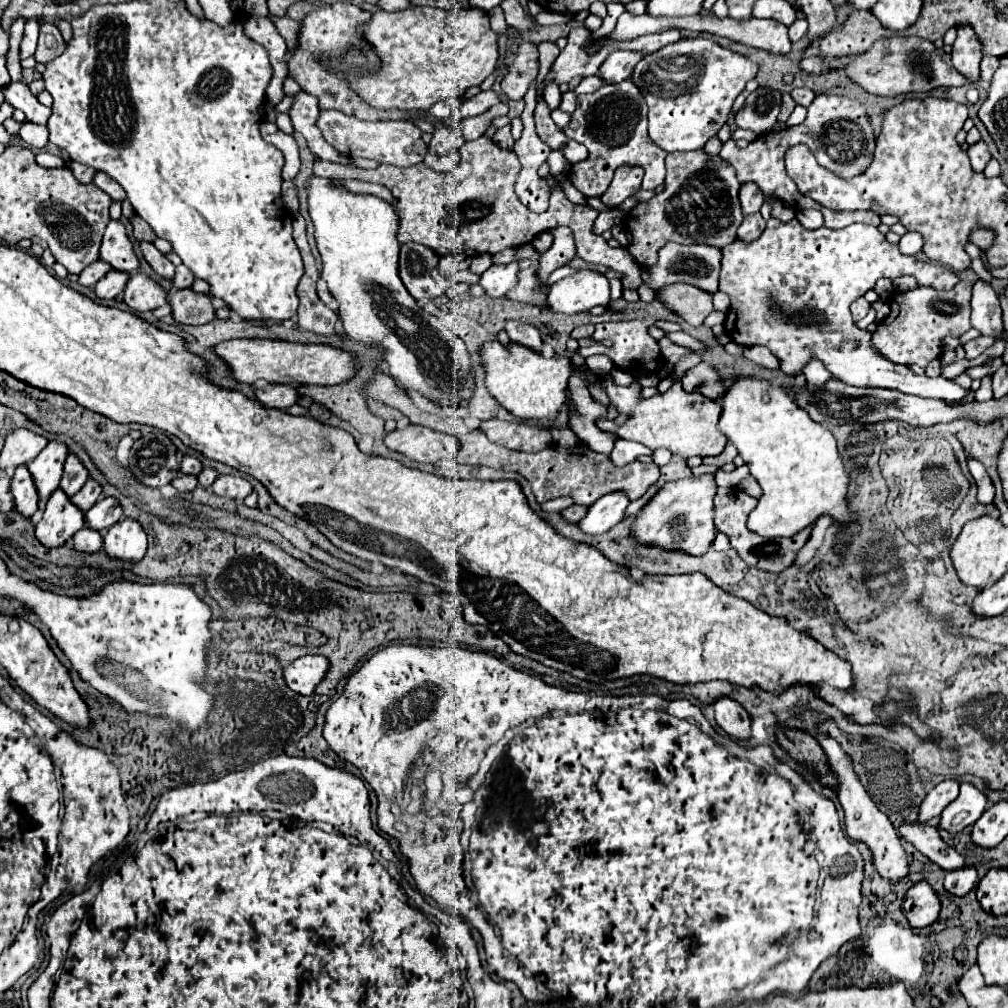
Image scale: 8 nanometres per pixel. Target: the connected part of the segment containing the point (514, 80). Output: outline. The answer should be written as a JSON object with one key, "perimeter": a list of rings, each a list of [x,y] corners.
{"perimeter":[[[524,41],[516,53],[510,73],[502,81],[506,97],[512,101],[522,101],[536,75],[538,75],[538,49],[536,45]]]}

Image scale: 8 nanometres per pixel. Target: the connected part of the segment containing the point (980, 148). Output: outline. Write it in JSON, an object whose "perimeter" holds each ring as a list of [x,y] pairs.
{"perimeter":[[[978,141],[976,145],[968,147],[968,157],[970,157],[970,163],[972,163],[974,171],[980,173],[980,171],[984,171],[984,167],[990,161],[990,151],[988,151],[988,147],[986,147],[984,141]]]}

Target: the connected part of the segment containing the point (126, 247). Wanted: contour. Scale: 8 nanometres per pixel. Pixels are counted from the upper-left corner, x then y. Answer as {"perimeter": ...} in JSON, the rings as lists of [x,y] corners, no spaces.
{"perimeter":[[[120,221],[108,223],[100,247],[100,261],[106,261],[112,269],[124,273],[134,273],[140,267],[125,226]]]}

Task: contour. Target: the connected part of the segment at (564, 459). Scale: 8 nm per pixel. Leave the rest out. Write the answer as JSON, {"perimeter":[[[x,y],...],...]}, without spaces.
{"perimeter":[[[466,429],[462,435],[458,435],[458,439],[460,439],[460,451],[456,455],[456,461],[460,465],[486,465],[486,467],[500,469],[500,471],[520,473],[522,477],[528,479],[538,503],[566,495],[566,497],[574,499],[574,505],[590,507],[602,495],[612,493],[612,491],[622,491],[622,493],[626,493],[626,497],[630,501],[636,501],[660,477],[660,469],[654,463],[644,465],[640,461],[632,461],[624,467],[616,467],[612,463],[610,455],[596,453],[584,443],[566,449],[566,453],[562,455],[560,445],[552,445],[538,453],[522,453],[522,451],[502,449],[500,445],[494,445],[492,441],[488,441],[488,437],[480,429]]]}

